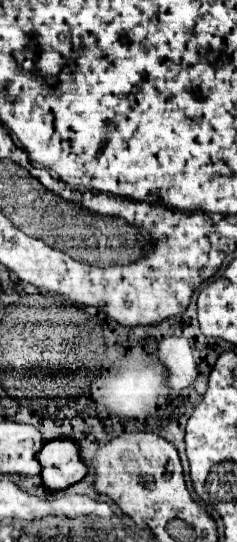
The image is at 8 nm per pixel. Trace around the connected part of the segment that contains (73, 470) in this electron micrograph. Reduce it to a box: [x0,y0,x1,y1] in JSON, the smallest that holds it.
[36,440,86,492]

